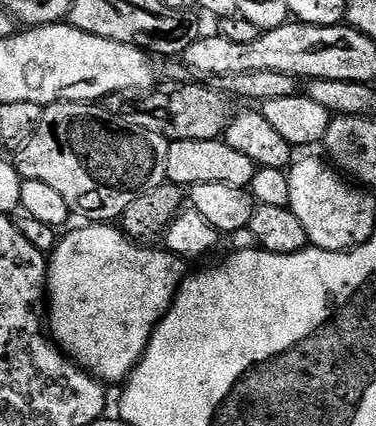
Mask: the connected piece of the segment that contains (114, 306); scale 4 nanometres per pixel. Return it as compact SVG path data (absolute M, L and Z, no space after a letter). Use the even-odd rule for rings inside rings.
M83 223L80 226L80 229L75 229L72 233L64 232L60 236L55 252L49 257L51 265L46 266L49 333L66 356L92 373L97 380L123 383L145 355L147 344L158 327L159 320L175 302L179 287L185 280L184 262L175 254L167 252L166 248L151 249L155 247L132 241L122 228L114 224Z

